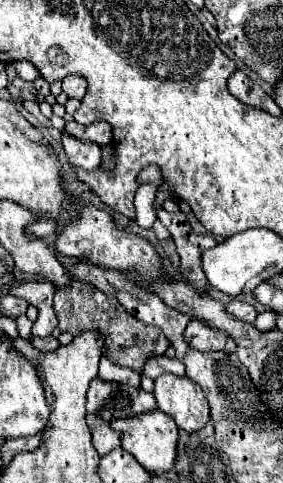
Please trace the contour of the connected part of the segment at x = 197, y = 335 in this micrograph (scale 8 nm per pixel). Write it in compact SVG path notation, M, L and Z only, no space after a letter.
M192 320L184 336L186 336L186 342L192 344L192 348L200 352L208 352L208 350L234 352L236 350L236 342L232 340L232 336L228 336L226 332L220 332L218 328L204 324L202 320Z

